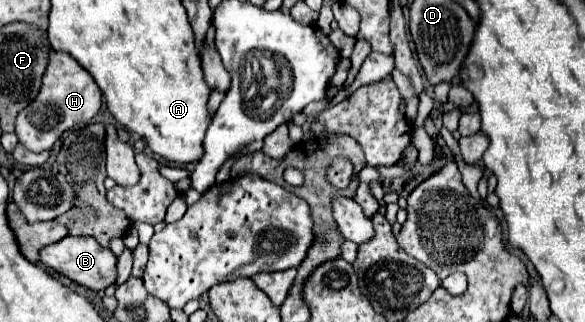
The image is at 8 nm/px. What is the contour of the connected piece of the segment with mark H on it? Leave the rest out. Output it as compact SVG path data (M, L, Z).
M50 48L50 62L42 76L42 88L38 96L16 118L16 134L20 138L20 144L28 146L28 150L32 152L50 150L58 136L62 136L66 130L90 124L100 106L102 90L96 86L94 78L84 68L80 68L70 54Z

